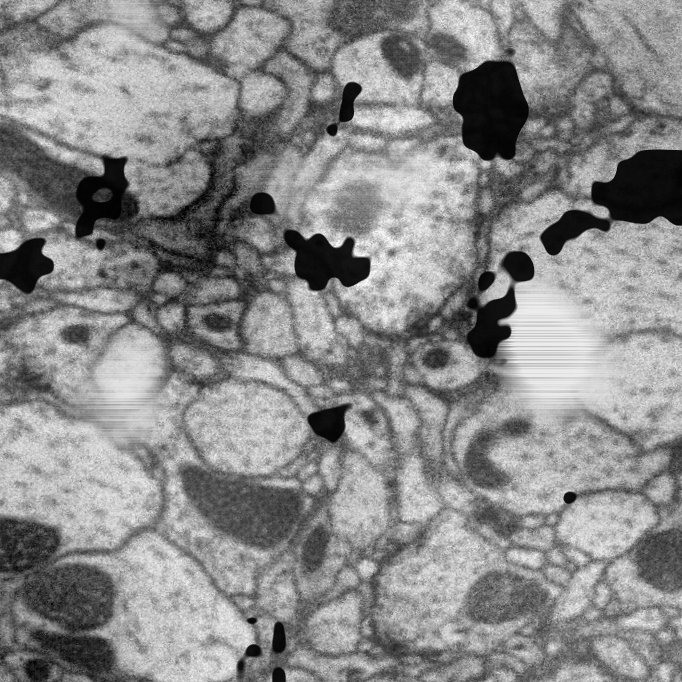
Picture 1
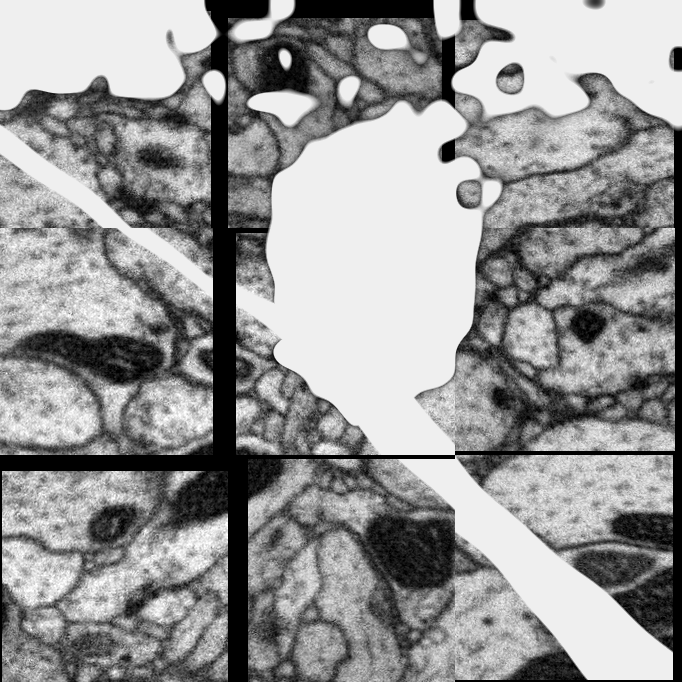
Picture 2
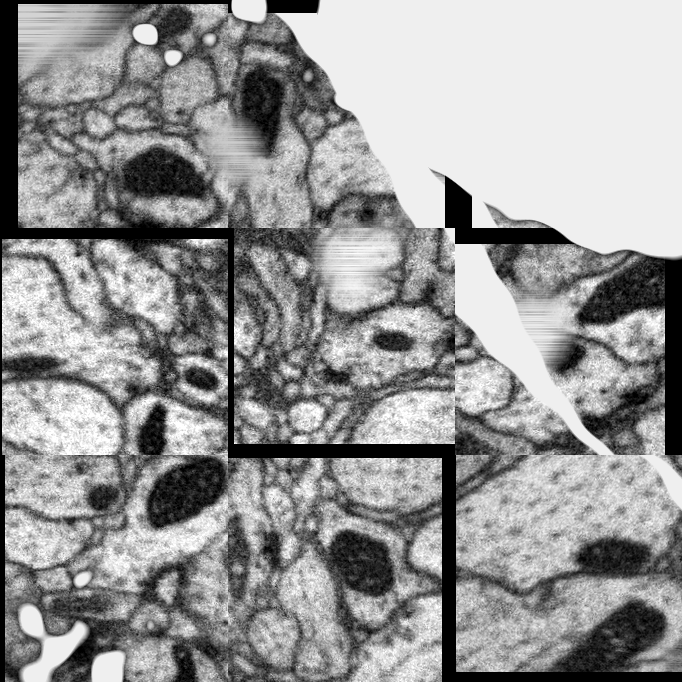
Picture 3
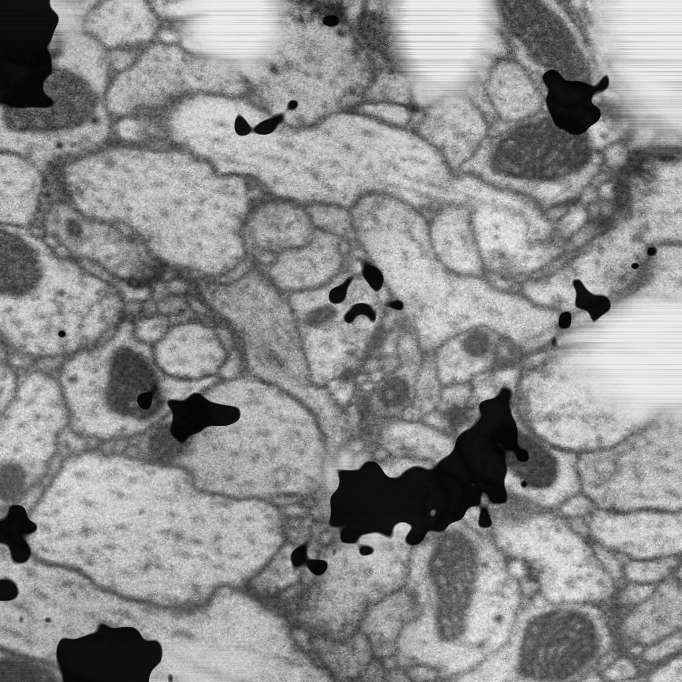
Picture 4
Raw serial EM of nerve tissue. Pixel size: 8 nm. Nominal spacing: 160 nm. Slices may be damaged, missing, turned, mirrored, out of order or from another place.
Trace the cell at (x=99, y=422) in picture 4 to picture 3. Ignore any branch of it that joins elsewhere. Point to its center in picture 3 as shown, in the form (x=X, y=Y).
(x=571, y=383)

